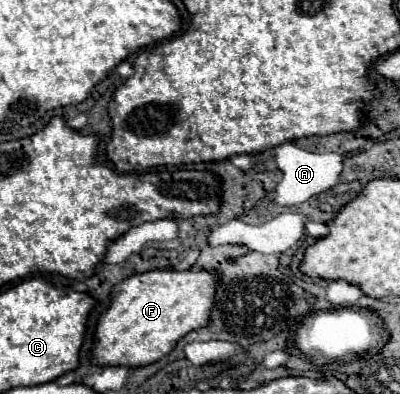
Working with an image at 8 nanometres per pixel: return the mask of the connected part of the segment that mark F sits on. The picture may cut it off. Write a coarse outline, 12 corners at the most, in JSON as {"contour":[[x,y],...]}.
{"contour":[[218,269],[124,279],[92,363],[144,367],[208,325]]}

